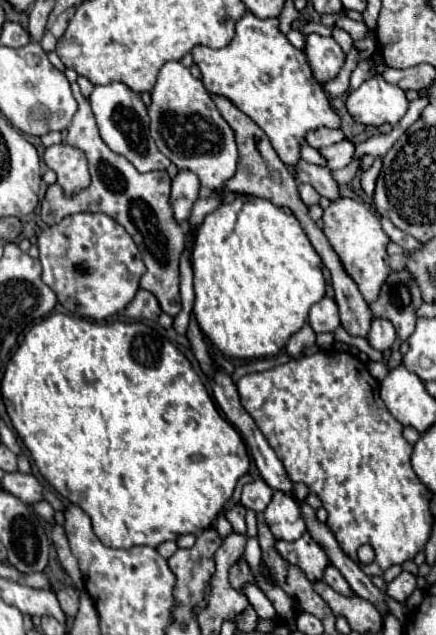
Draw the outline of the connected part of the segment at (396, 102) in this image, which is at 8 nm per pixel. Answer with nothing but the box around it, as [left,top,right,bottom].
[347,74,409,126]

